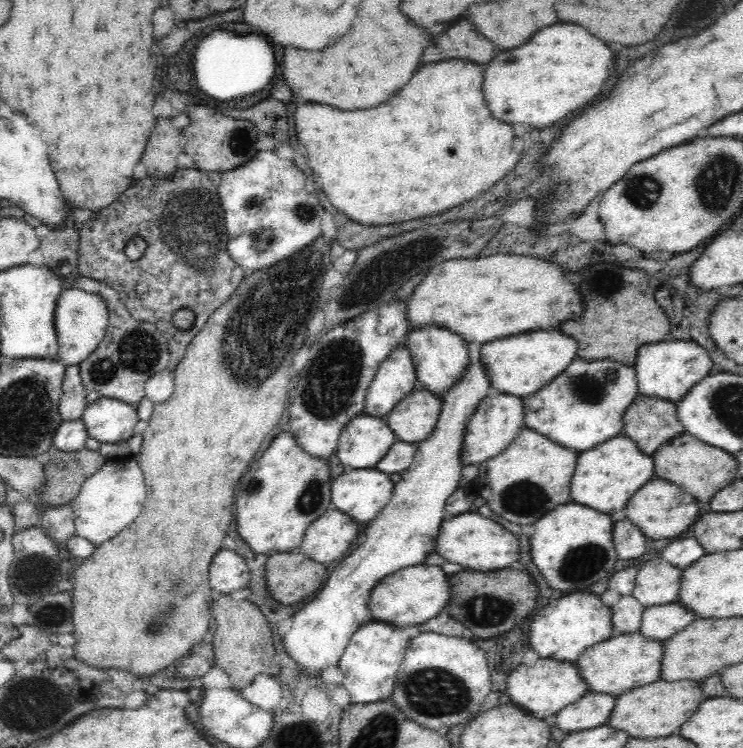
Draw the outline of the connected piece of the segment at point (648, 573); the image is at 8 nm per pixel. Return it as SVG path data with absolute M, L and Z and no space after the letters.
M660 555L646 560L639 565L632 595L644 609L676 603L682 571Z

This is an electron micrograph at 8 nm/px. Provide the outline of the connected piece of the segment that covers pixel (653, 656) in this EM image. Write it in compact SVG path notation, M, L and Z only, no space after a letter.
M640 631L632 634L615 634L608 640L593 644L576 660L576 667L586 681L587 692L610 694L617 697L623 692L652 684L660 679L663 641L646 639Z

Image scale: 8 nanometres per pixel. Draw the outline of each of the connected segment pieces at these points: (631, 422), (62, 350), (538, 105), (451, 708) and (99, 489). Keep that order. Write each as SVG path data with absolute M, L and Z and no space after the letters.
M639 395L624 412L621 435L630 437L638 445L640 451L651 456L661 447L661 444L685 432L682 423L677 418L676 408L677 404L672 402Z
M69 288L60 294L54 310L54 326L58 337L58 359L67 366L80 365L100 345L109 323L109 312L100 295Z
M554 24L536 32L524 46L504 52L504 64L490 64L484 82L486 106L490 108L496 120L502 120L506 124L530 124L536 128L546 128L566 118L570 112L594 102L600 90L604 88L604 82L612 72L612 66L614 56L610 48L598 38L594 38L586 28L578 24Z
M421 632L411 638L398 669L390 699L404 716L423 727L442 731L474 718L491 690L491 676L484 650L458 636Z
M136 457L124 462L112 462L108 459L98 472L82 483L77 497L70 502L73 506L76 535L93 543L103 543L124 531L144 508L147 496L144 480Z

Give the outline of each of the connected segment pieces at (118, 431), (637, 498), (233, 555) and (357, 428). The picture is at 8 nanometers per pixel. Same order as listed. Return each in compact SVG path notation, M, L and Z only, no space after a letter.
M101 397L93 404L87 406L82 416L82 423L86 425L86 432L88 437L96 438L102 442L124 442L133 436L134 426L138 422L138 415L136 409L132 409L130 404L125 404L122 400L114 398L108 399Z
M652 478L628 500L626 516L644 533L645 537L652 540L682 538L689 534L690 528L700 516L699 503L696 497L681 489L677 484Z
M220 549L210 564L210 588L222 595L246 589L250 582L250 571L245 560L235 551Z
M359 413L342 428L335 453L349 468L370 469L375 468L396 441L386 418Z

